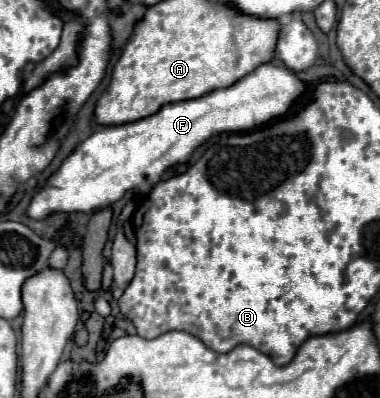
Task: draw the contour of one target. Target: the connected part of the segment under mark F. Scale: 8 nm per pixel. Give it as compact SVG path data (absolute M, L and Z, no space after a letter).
M269 62L227 88L213 90L201 98L165 104L149 118L95 132L77 146L49 178L45 188L35 194L27 214L41 220L51 212L95 212L115 204L131 188L137 188L139 194L147 194L159 182L161 172L187 162L191 154L215 134L247 132L281 118L305 90L307 84L293 70Z

